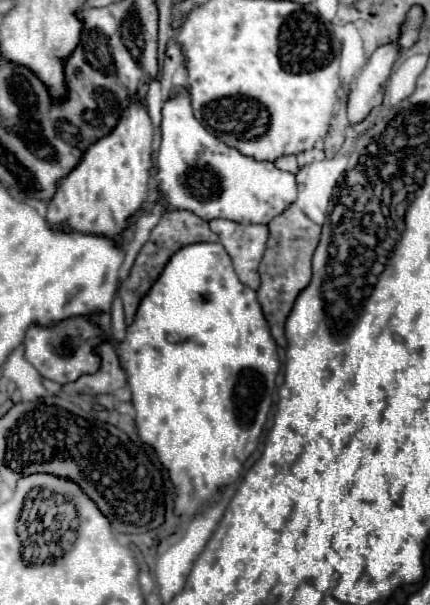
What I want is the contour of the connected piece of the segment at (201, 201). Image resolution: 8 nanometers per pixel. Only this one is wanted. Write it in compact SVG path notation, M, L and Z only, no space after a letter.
M175 96L163 106L163 138L157 156L157 188L165 192L167 210L183 208L191 210L203 220L227 218L241 224L269 224L277 214L285 212L297 200L297 180L295 174L279 170L273 162L259 162L243 156L239 150L223 144L215 136L211 136L193 116L189 96Z

